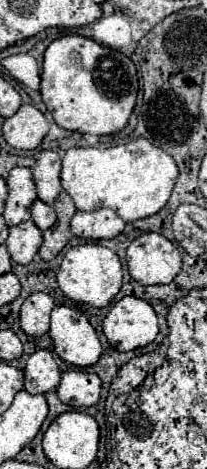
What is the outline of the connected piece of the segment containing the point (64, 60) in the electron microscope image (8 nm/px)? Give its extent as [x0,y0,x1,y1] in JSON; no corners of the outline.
[41,35,137,135]

